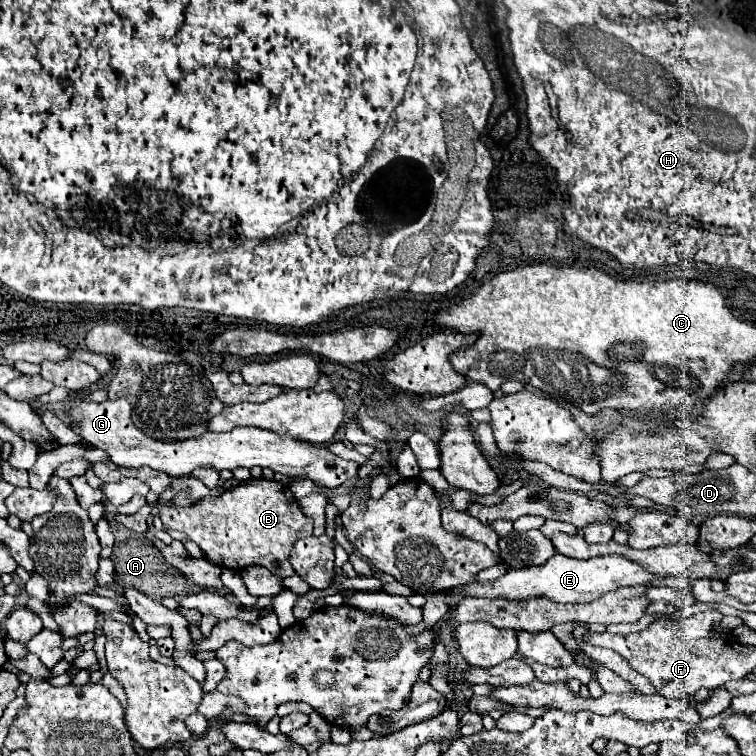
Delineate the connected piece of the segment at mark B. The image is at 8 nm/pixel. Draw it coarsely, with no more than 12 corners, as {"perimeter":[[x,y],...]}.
{"perimeter":[[240,483],[160,509],[208,561],[282,579],[312,535],[290,487]]}

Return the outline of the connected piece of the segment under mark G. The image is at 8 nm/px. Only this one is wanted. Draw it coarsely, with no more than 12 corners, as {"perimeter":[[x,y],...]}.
{"perimeter":[[74,399],[70,427],[112,463],[170,477],[268,467],[324,489],[358,465],[258,427],[154,439],[126,399]]}

